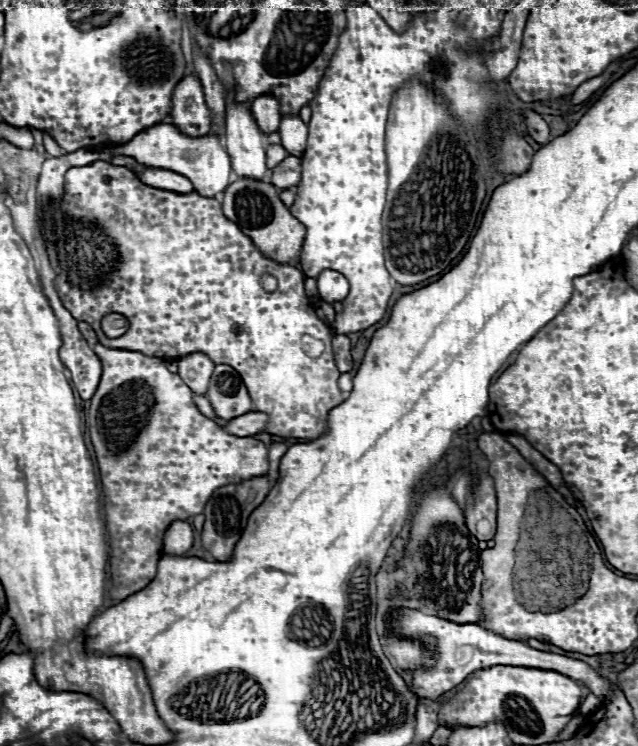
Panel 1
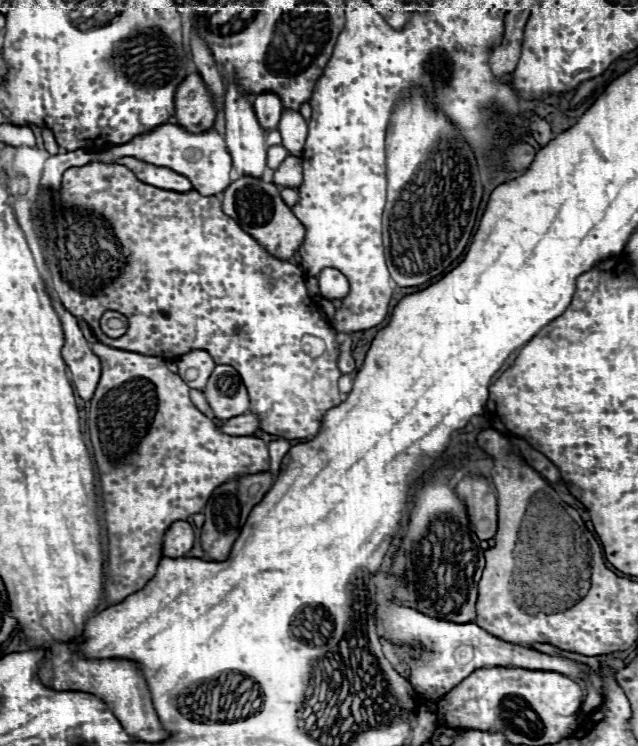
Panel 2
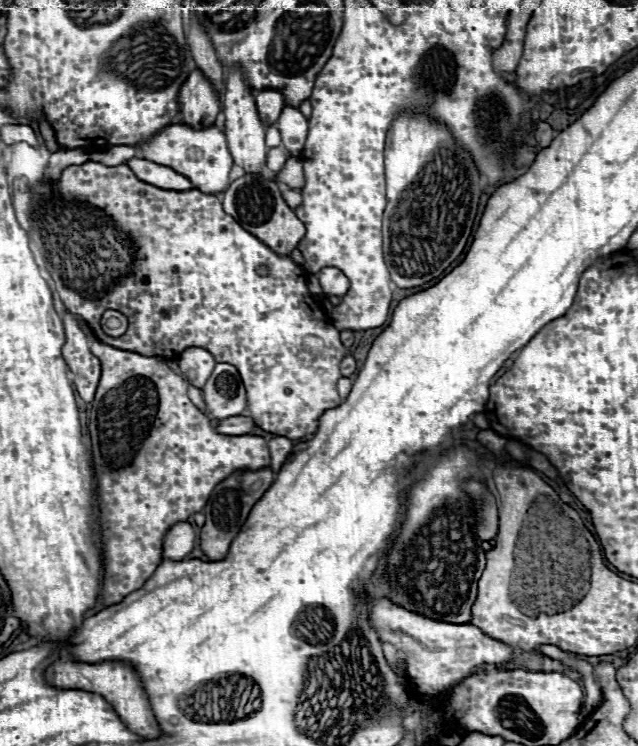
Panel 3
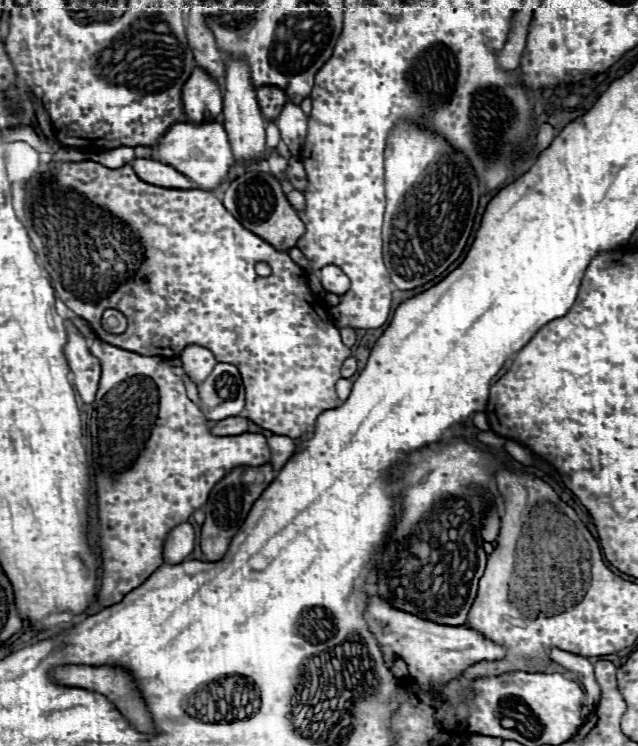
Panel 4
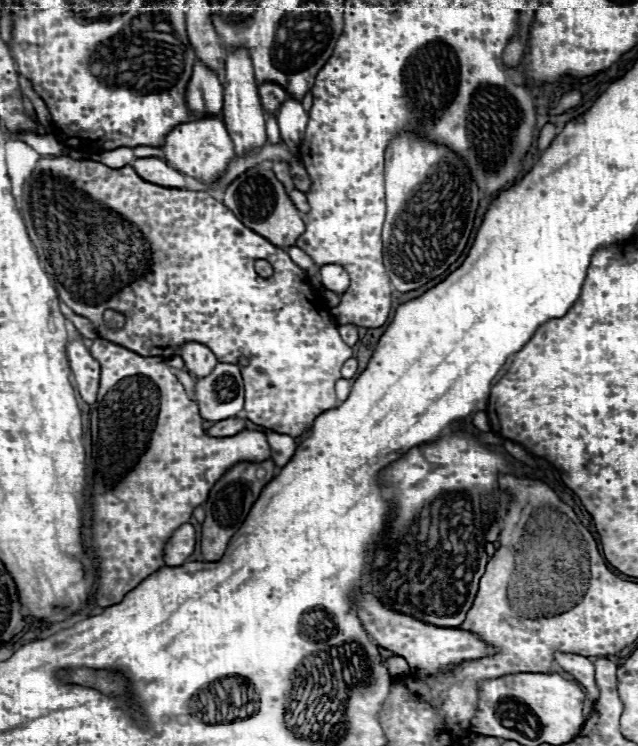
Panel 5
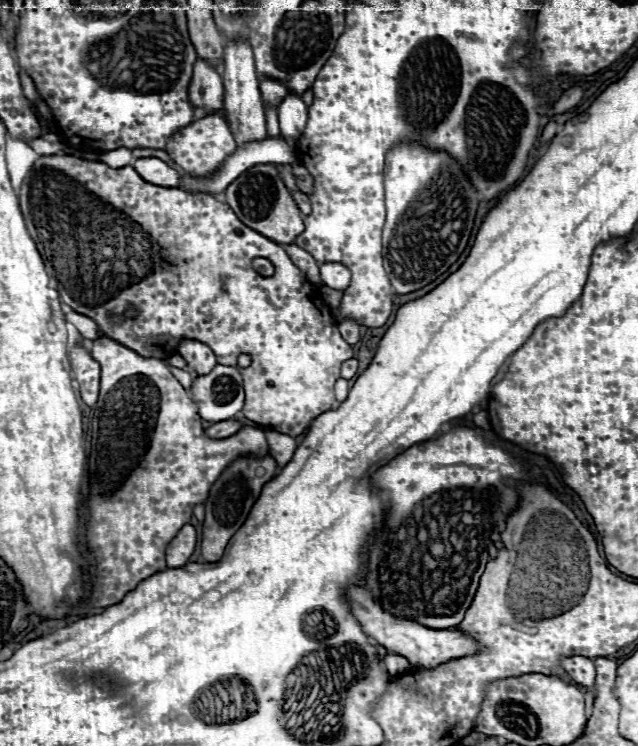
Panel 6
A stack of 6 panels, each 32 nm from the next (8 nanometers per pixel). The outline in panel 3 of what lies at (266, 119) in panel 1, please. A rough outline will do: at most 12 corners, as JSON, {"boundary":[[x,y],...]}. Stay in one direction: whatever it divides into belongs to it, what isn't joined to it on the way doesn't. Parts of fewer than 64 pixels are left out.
{"boundary":[[276,90],[256,92],[256,106],[266,126],[276,124],[284,96]]}

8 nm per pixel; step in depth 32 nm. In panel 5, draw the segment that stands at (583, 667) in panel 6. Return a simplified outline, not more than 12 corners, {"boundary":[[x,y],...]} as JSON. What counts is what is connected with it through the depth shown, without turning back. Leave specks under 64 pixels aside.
{"boundary":[[556,654],[558,664],[598,698],[594,664],[586,656]]}

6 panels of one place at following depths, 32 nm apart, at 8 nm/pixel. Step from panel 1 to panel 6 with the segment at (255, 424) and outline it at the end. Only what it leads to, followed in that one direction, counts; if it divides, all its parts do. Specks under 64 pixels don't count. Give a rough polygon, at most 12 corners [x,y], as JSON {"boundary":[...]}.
{"boundary":[[222,420],[206,428],[208,438],[228,438],[240,430],[240,422]]}

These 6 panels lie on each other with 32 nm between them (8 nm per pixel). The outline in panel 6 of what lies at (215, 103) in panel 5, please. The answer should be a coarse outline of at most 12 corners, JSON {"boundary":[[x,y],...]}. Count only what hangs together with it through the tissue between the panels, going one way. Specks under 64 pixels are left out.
{"boundary":[[196,60],[188,94],[196,108],[222,108],[214,64]]}

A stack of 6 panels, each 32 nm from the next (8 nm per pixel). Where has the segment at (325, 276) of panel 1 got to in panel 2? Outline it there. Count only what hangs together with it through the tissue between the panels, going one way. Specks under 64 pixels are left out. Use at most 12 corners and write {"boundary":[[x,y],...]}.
{"boundary":[[336,268],[318,276],[326,300],[344,298],[348,280]]}

